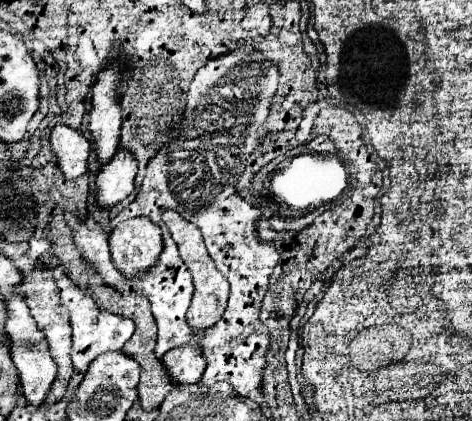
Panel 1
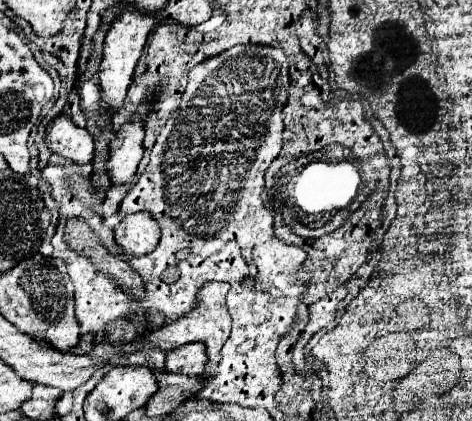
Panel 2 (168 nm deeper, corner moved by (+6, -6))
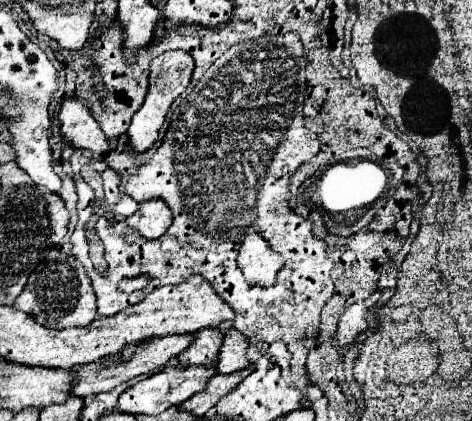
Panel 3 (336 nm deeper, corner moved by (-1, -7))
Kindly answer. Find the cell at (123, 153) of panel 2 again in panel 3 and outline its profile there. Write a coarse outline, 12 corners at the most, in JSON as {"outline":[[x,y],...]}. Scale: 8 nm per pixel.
{"outline":[[165,51],[149,67],[145,103],[129,145],[139,157],[157,141],[171,103],[187,89],[195,61]]}

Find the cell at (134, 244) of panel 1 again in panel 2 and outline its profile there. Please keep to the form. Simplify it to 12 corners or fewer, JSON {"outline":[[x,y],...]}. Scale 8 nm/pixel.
{"outline":[[146,212],[116,226],[126,256],[150,254],[160,242],[158,222]]}

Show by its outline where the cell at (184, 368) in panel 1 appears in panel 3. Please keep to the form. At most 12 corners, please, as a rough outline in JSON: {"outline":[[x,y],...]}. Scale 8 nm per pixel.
{"outline":[[205,327],[177,355],[179,365],[209,365],[219,355],[223,333]]}

